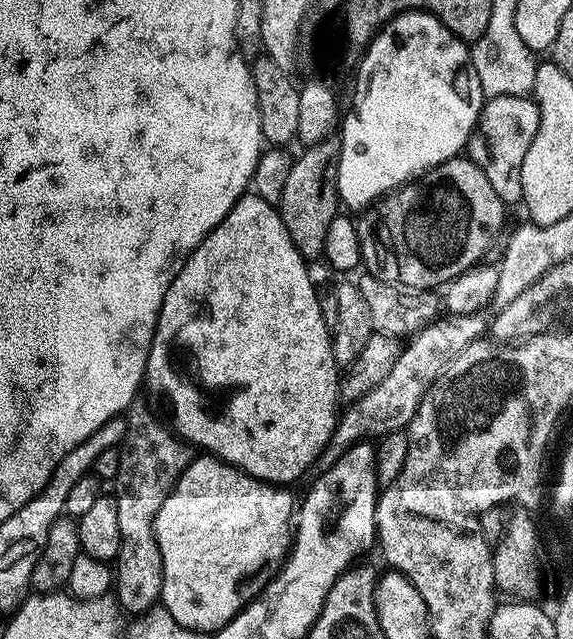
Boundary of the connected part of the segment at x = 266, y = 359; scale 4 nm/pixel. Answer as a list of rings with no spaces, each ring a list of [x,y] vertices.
[[[254,194],[240,196],[235,206],[231,206],[227,218],[223,218],[223,222],[219,222],[219,226],[215,226],[215,230],[211,230],[211,234],[207,234],[203,242],[199,242],[199,246],[187,258],[179,274],[175,274],[157,315],[155,334],[145,363],[144,387],[147,392],[149,388],[151,395],[162,396],[169,403],[169,416],[173,419],[171,428],[180,439],[194,449],[201,448],[197,450],[215,456],[218,460],[230,464],[232,468],[274,486],[289,486],[292,480],[299,479],[320,456],[323,456],[327,442],[333,439],[339,419],[339,365],[333,357],[331,331],[324,325],[323,315],[319,310],[319,288],[313,285],[313,280],[309,277],[309,268],[305,264],[308,264],[306,257],[301,255],[295,242],[291,242],[287,226],[283,226],[280,211]]]

